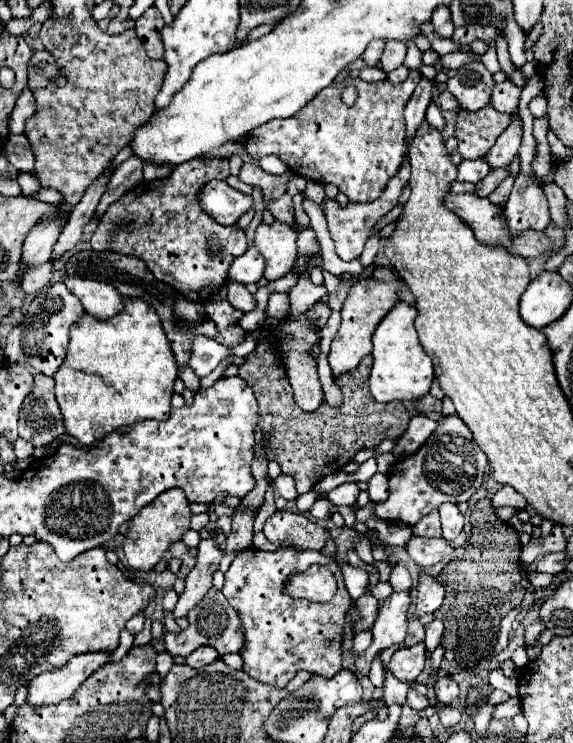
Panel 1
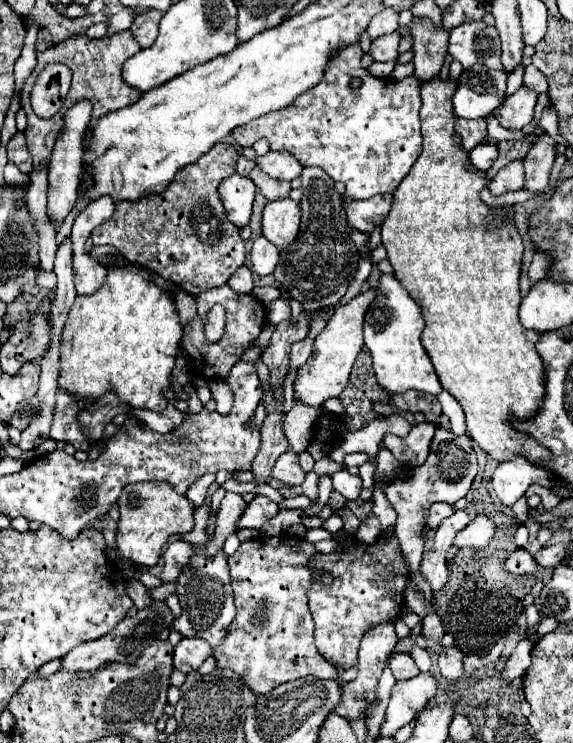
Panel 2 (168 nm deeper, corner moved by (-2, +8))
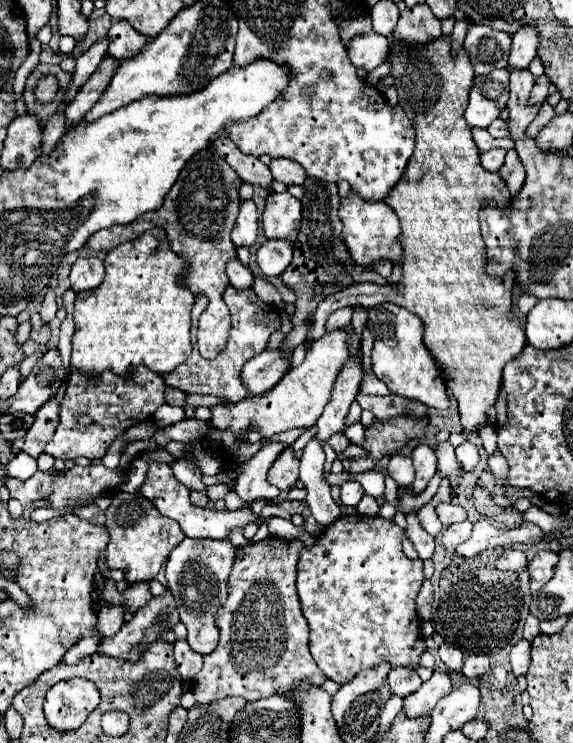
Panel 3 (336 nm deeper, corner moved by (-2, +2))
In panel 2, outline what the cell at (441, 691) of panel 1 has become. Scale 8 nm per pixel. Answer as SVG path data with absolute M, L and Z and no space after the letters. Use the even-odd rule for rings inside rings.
M456 646L444 648L440 652L440 656L438 656L438 668L440 668L440 674L442 674L444 680L456 682L464 674L464 670L462 670L462 658L464 658L464 654Z

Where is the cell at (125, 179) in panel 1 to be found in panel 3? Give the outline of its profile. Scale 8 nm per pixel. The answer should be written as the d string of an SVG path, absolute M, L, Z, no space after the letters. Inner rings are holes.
M78 258L70 272L70 282L74 292L92 290L102 284L104 262L98 258Z

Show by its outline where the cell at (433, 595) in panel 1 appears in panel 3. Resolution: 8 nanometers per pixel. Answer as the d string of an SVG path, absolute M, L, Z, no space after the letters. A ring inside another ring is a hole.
M464 520L464 522L458 522L458 524L452 524L446 528L444 536L442 536L442 544L446 550L454 550L460 542L468 540L472 534L472 522L470 520Z

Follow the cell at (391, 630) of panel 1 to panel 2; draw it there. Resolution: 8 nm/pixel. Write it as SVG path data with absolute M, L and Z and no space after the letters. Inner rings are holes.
M394 620L378 624L376 628L372 628L370 632L364 634L362 644L360 644L360 652L358 652L358 668L360 668L358 670L358 678L348 682L342 688L342 702L334 708L336 714L352 720L352 718L356 718L368 706L370 700L376 698L376 686L378 686L378 680L380 680L380 674L382 674L384 664L390 658L396 642L398 642L398 636L396 636L396 628L394 628Z

